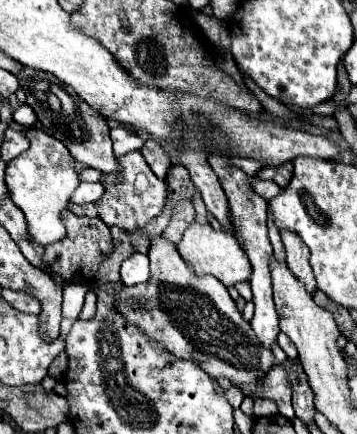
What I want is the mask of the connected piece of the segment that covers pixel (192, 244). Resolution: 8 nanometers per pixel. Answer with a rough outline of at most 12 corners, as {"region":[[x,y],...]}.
{"region":[[190,223],[176,245],[196,275],[226,287],[250,279],[244,249],[212,229]]}

